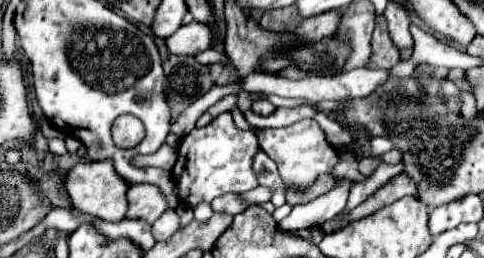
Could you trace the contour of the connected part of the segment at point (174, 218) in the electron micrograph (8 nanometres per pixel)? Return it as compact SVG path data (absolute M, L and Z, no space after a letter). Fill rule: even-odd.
M165 211L153 225L155 241L167 241L179 229L179 215L175 211Z

